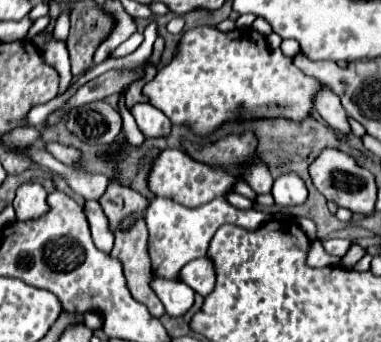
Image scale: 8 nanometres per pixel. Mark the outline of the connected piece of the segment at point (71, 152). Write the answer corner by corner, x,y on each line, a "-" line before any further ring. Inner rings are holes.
51,141
45,145
45,149
65,165
79,165
81,163
81,153
75,147
67,147
67,145

